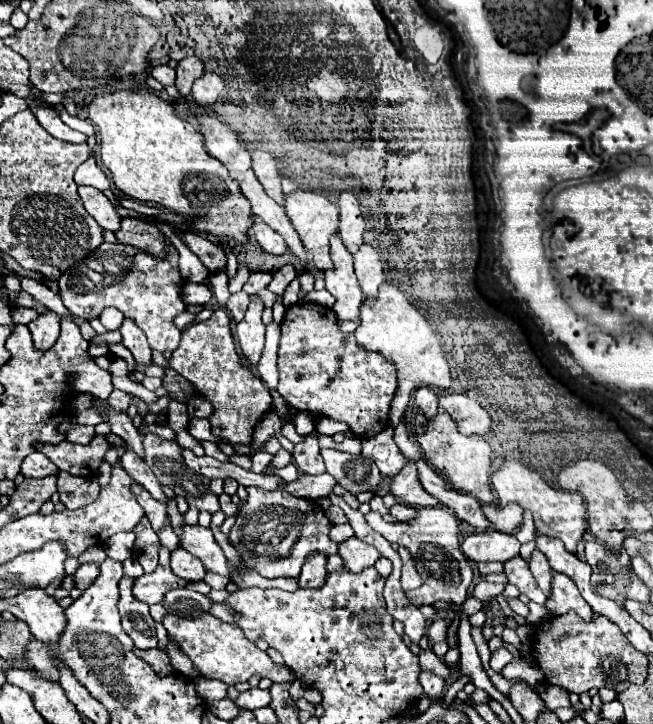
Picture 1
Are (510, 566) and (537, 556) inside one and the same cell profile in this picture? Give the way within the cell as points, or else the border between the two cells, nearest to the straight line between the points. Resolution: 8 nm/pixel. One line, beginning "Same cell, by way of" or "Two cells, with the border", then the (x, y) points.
Two cells, with the border (528, 563), (540, 590), (547, 595)

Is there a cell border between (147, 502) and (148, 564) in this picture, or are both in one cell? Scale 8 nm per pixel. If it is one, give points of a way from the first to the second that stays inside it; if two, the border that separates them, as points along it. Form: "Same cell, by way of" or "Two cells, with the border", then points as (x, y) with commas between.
Two cells, with the border (145, 515), (148, 517), (148, 520), (150, 521), (152, 528), (158, 533)

